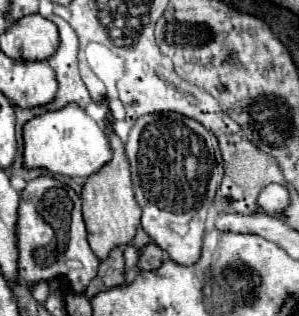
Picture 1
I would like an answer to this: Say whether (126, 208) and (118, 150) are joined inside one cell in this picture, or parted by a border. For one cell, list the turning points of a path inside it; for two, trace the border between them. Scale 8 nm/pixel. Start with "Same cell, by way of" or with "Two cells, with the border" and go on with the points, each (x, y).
Same cell, by way of (119, 180)

